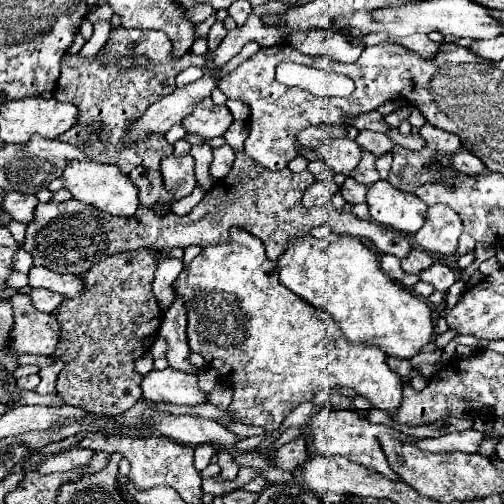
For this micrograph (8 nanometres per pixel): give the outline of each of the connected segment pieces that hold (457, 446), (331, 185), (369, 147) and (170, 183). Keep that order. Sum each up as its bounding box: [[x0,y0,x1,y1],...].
[[415,430,485,454],[301,180,339,208],[355,130,393,156],[161,156,195,200]]

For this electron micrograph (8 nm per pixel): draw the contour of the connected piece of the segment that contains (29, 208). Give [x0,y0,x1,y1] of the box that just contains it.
[3,192,39,224]

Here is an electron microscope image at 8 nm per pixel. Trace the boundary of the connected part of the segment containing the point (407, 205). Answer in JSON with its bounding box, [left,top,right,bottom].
[367,180,427,234]

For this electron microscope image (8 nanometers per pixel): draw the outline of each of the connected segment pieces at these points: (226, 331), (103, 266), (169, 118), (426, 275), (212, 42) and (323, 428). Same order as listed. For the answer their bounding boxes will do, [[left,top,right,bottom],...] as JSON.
[[173,228,403,430],[51,248,163,416],[127,70,221,144],[419,262,457,292],[207,22,227,50],[307,408,395,478]]

